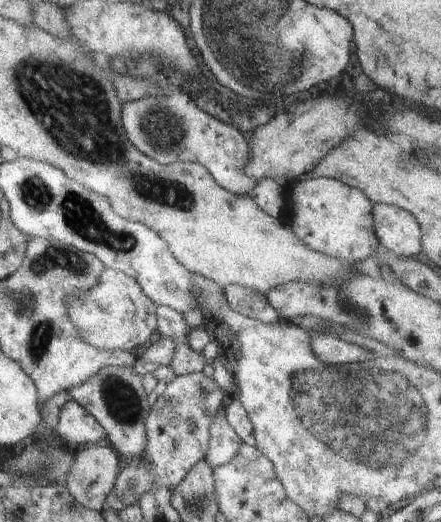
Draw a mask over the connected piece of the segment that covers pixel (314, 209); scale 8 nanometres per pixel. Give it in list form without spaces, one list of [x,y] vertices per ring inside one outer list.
[[[330,177],[307,179],[285,188],[285,205],[280,220],[288,225],[304,246],[351,263],[366,260],[374,251],[381,251],[373,229],[373,206],[358,189]]]

